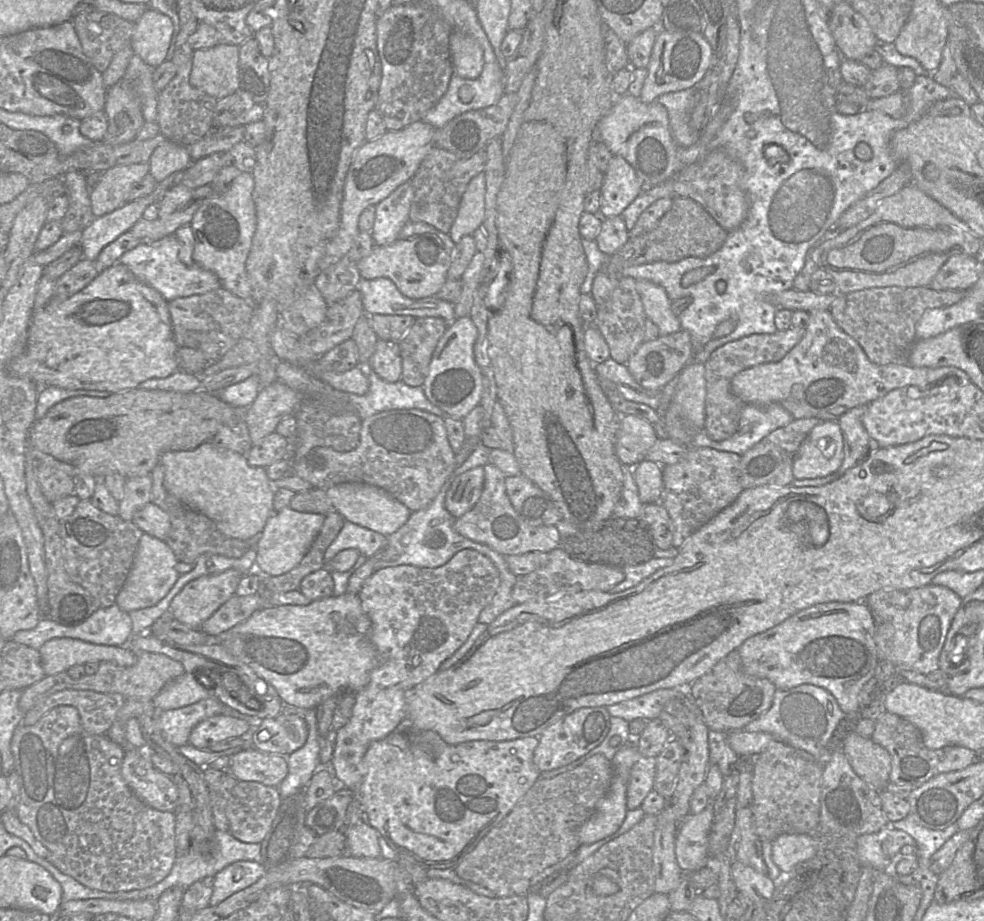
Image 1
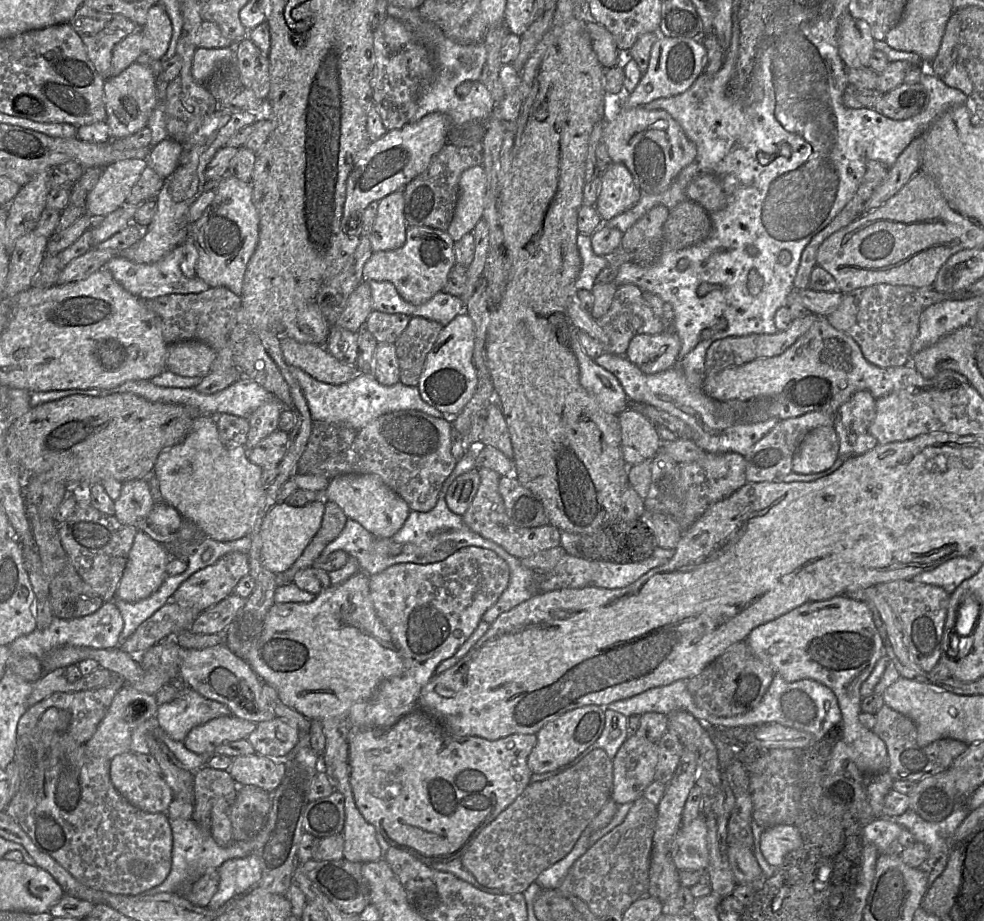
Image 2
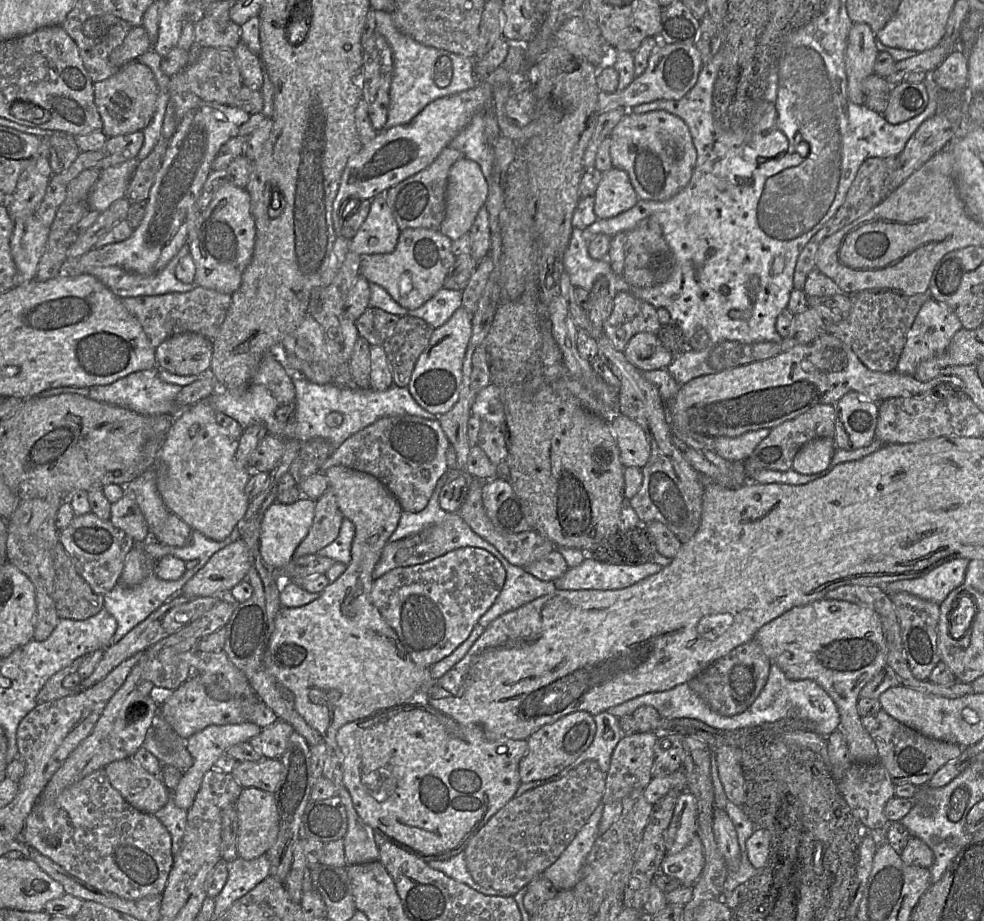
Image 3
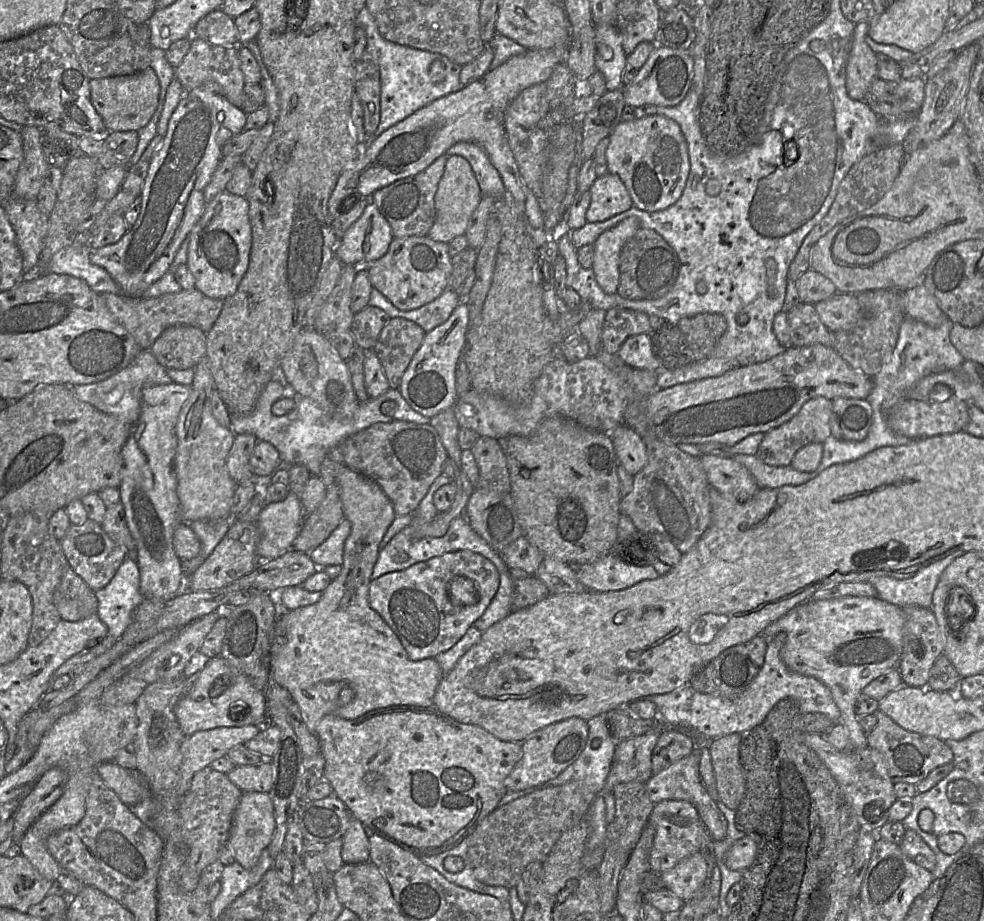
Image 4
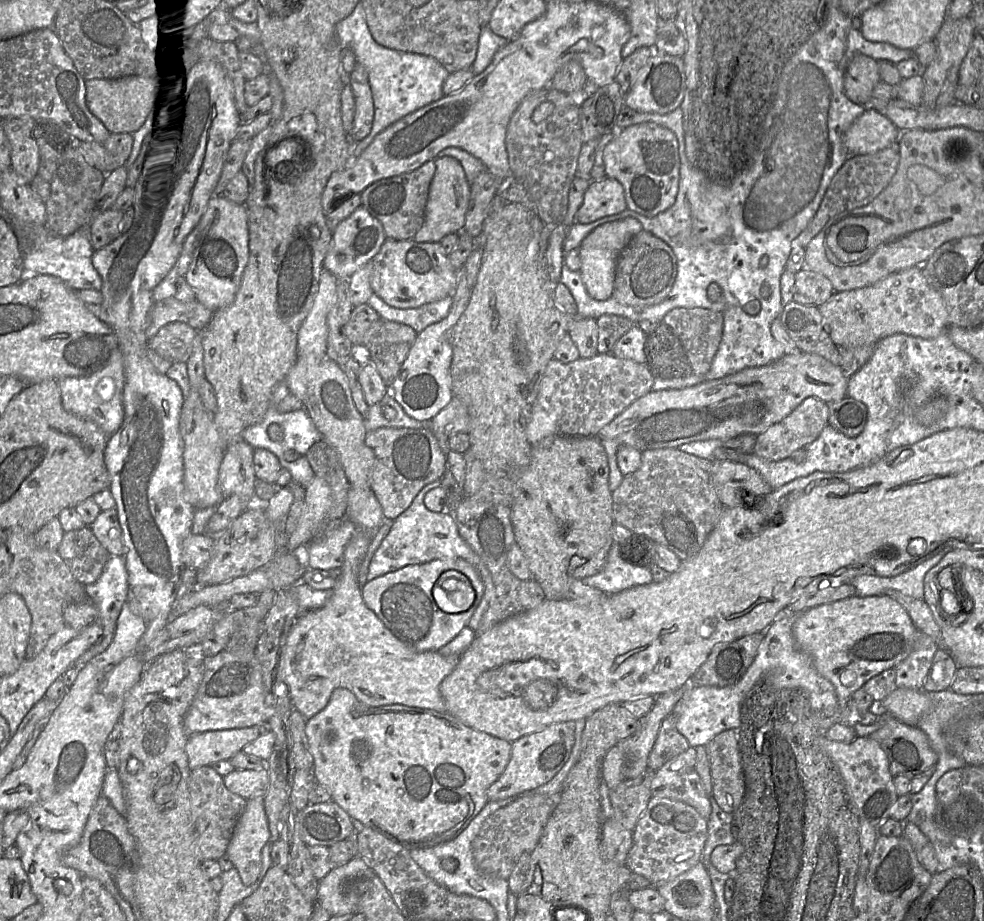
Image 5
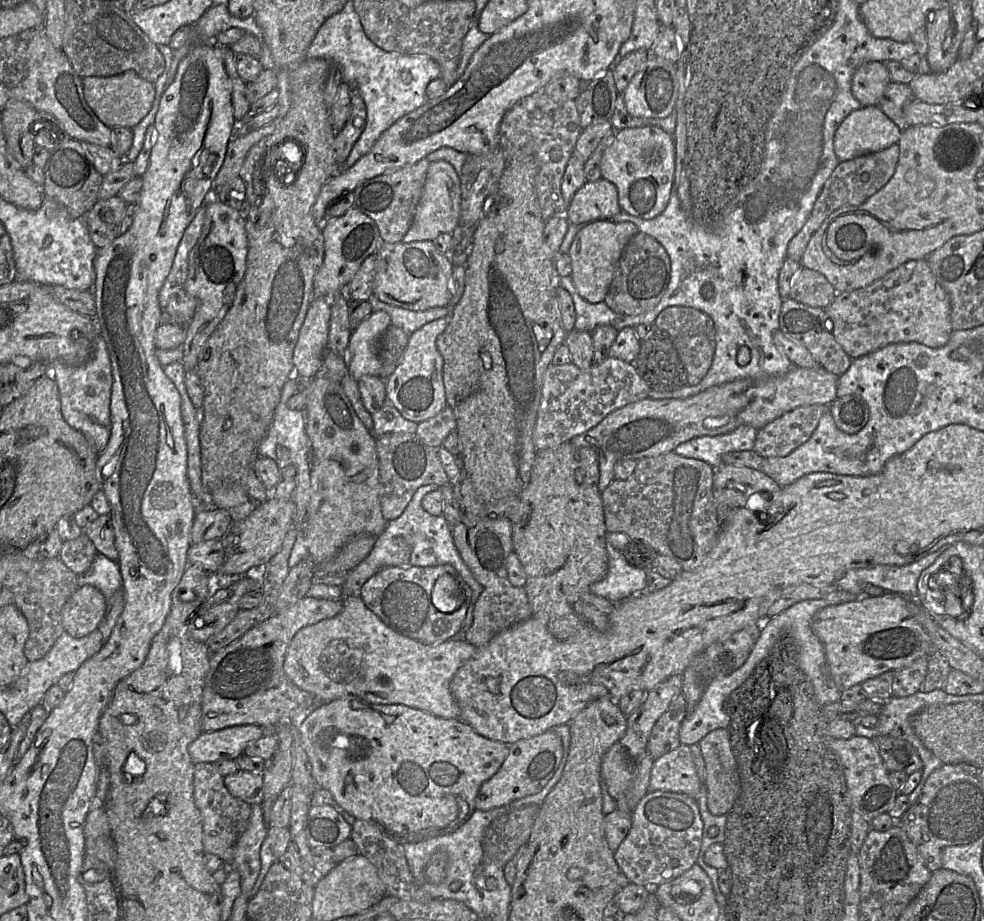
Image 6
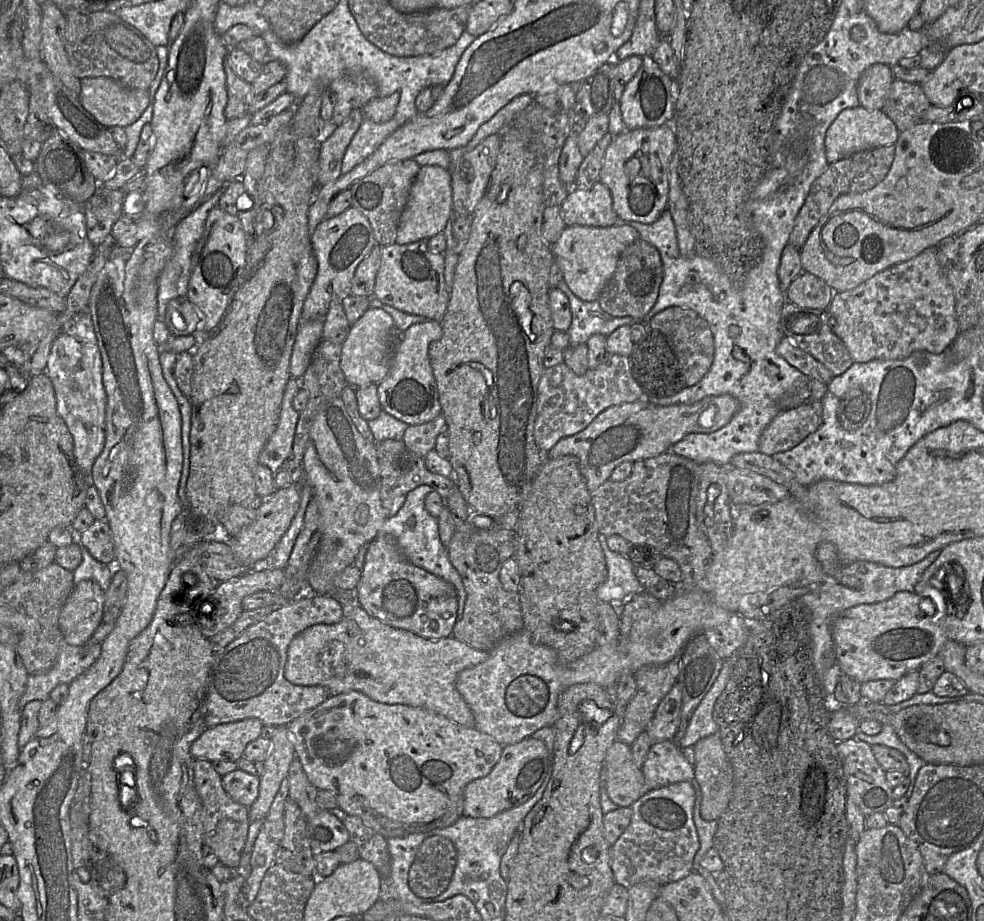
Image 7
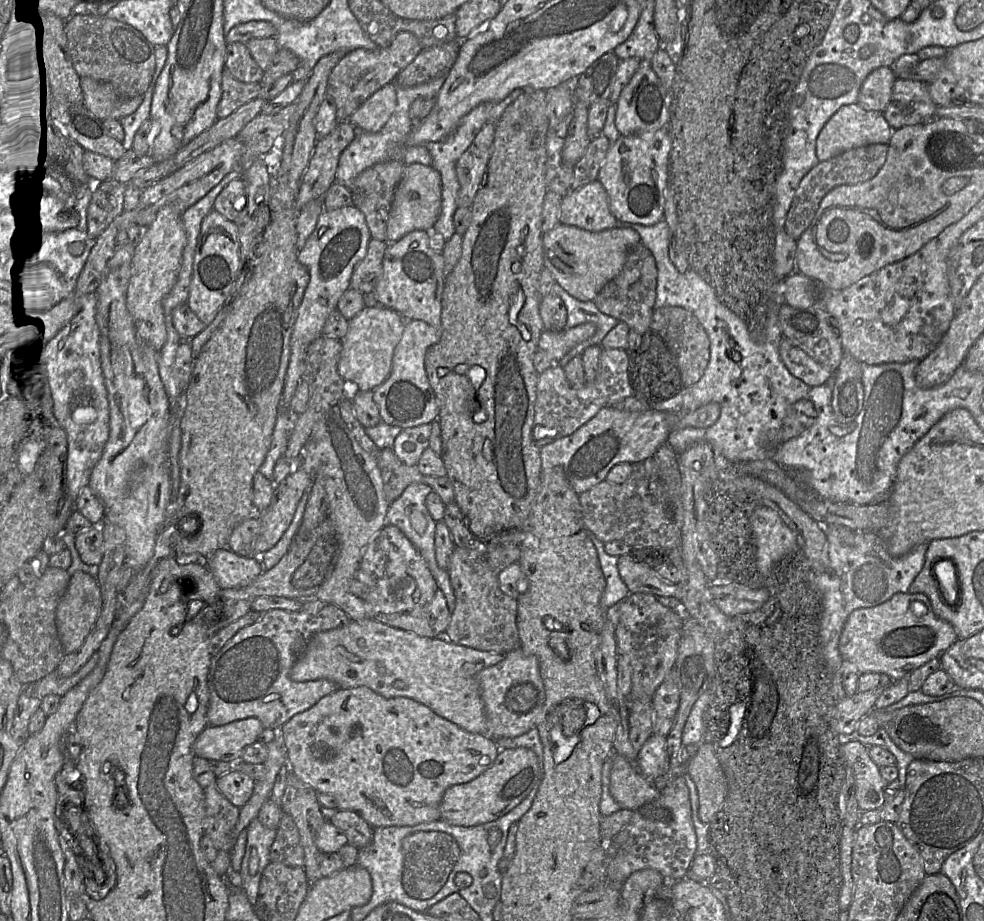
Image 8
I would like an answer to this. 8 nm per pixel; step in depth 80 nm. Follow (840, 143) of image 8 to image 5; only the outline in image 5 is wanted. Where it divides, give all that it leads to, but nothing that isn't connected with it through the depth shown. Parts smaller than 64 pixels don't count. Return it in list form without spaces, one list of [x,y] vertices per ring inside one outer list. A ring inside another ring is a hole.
[[[867,107],[844,136],[844,145],[851,156],[881,151],[898,142],[901,130],[884,114]]]

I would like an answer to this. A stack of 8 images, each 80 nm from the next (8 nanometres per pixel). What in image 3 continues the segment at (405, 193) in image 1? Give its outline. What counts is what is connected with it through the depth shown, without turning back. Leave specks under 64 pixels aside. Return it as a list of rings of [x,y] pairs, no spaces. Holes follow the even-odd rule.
[[[379,194],[371,200],[367,218],[349,240],[349,251],[362,258],[372,254],[391,253],[395,250],[400,232],[385,194]]]

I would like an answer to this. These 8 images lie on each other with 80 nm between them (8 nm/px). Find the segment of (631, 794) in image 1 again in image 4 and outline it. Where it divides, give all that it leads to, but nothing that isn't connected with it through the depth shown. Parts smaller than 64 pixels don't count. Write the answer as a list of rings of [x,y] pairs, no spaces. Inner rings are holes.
[[[649,732],[618,741],[611,768],[602,792],[612,792],[619,783],[647,781],[652,776],[652,752],[659,738],[660,732]]]

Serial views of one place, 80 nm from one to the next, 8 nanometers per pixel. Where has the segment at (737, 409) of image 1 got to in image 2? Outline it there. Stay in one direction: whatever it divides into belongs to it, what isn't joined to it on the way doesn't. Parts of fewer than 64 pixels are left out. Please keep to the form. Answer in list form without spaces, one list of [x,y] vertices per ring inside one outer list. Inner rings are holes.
[[[810,313],[805,317],[794,319],[785,331],[775,334],[751,334],[740,337],[726,337],[714,342],[706,353],[705,376],[715,375],[727,368],[741,366],[756,359],[769,358],[782,354],[804,335],[815,322],[817,316]]]

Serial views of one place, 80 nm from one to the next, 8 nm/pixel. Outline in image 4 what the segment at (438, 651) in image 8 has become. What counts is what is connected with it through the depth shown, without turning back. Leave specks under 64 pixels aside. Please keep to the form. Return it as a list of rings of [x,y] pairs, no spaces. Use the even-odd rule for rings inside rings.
[[[346,465],[338,473],[338,483],[344,515],[351,522],[341,572],[316,603],[294,610],[281,610],[273,629],[271,677],[289,691],[309,731],[315,731],[318,722],[331,713],[343,719],[355,719],[372,710],[394,705],[432,707],[435,691],[445,675],[435,658],[411,660],[399,638],[369,604],[369,585],[380,543],[396,517],[393,503],[376,482]],[[344,687],[353,690],[354,698],[347,705],[338,707],[337,699]]]

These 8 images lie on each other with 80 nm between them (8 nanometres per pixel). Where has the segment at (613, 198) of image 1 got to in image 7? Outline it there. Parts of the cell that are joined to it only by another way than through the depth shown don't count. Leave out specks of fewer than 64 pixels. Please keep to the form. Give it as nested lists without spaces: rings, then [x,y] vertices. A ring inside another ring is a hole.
[[[601,182],[595,183],[588,189],[571,188],[560,208],[566,226],[609,227],[615,225],[615,221],[618,218],[613,210],[611,192]]]

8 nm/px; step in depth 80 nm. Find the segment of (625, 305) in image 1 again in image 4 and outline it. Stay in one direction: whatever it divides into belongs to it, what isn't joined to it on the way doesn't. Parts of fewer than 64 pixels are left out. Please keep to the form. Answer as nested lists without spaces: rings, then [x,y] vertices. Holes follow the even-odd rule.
[[[614,307],[606,311],[601,333],[601,349],[608,354],[617,354],[629,336],[652,332],[649,315],[646,313]]]

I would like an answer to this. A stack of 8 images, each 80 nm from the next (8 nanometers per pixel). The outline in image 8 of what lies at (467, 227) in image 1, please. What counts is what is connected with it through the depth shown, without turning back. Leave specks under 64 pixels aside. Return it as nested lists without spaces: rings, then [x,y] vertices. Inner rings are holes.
[[[405,165],[403,176],[395,190],[388,216],[386,235],[389,243],[396,242],[415,230],[432,231],[441,211],[441,177],[432,166]]]

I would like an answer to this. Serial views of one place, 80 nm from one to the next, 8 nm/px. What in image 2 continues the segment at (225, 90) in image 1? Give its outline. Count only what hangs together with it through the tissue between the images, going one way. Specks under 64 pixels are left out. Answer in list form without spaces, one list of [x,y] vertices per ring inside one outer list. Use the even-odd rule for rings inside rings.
[[[234,47],[196,48],[192,60],[191,74],[197,82],[204,83],[219,65],[234,62]]]

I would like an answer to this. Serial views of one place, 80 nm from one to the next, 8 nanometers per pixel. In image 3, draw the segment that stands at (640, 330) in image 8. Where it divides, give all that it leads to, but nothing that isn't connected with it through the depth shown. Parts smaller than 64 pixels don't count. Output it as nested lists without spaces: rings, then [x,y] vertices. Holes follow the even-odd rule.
[[[647,217],[627,232],[624,243],[624,268],[622,276],[634,287],[649,288],[665,283],[675,268],[675,258],[666,243],[660,224],[654,217]]]

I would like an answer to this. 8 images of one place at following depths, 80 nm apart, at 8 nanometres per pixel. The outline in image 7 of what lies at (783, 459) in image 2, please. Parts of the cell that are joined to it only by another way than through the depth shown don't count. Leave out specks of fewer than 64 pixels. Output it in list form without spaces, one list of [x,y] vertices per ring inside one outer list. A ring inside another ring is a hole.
[[[821,401],[782,411],[761,433],[758,452],[772,456],[775,453],[789,450],[814,432],[821,422]]]

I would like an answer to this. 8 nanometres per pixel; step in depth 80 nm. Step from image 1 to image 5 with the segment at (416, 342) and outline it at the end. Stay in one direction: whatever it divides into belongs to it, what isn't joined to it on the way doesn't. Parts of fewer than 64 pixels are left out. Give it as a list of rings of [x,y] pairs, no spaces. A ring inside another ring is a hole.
[[[384,321],[369,343],[365,355],[388,387],[397,377],[417,334],[408,325]]]

